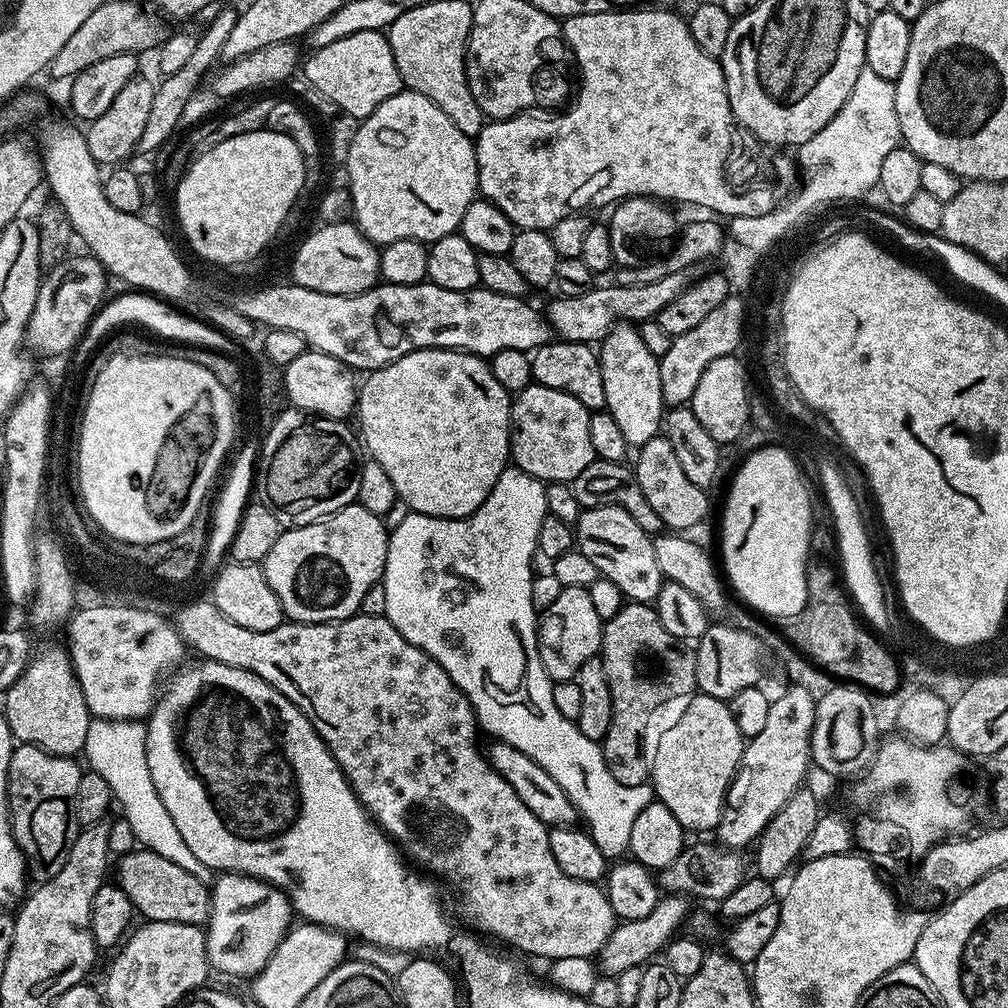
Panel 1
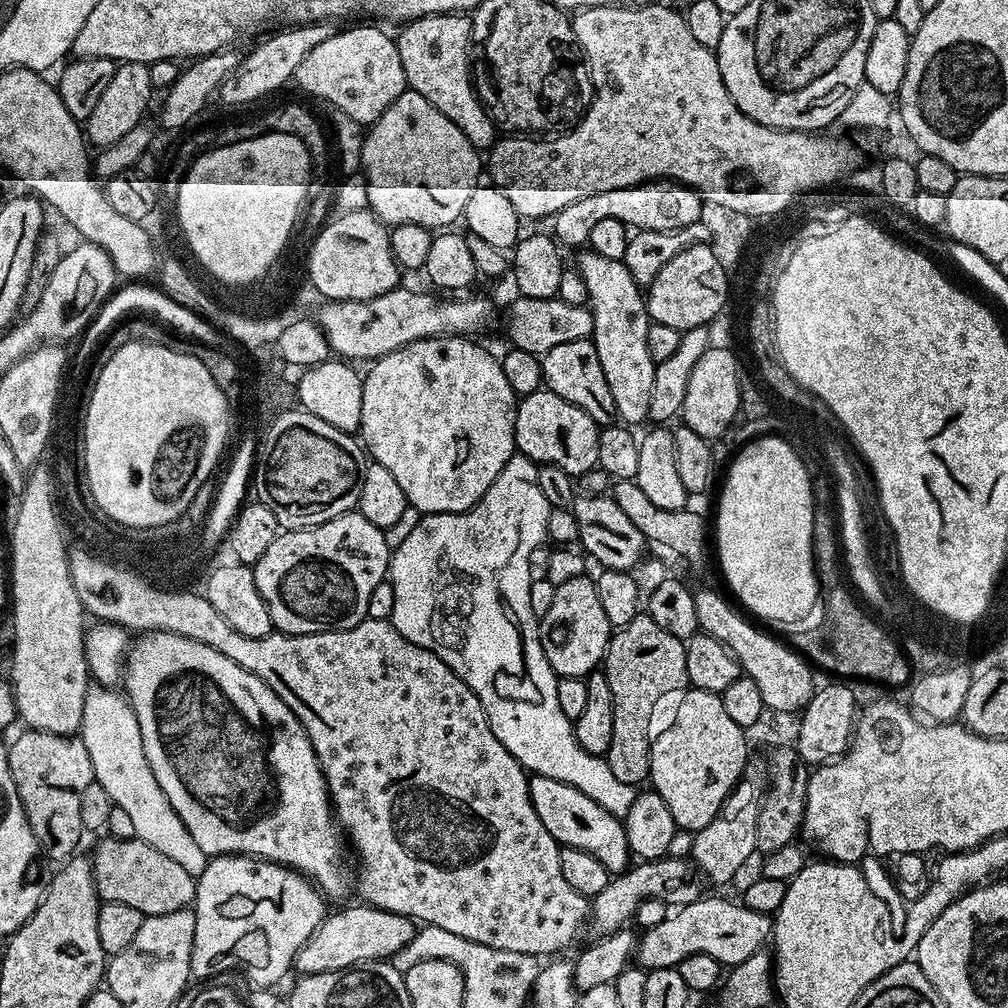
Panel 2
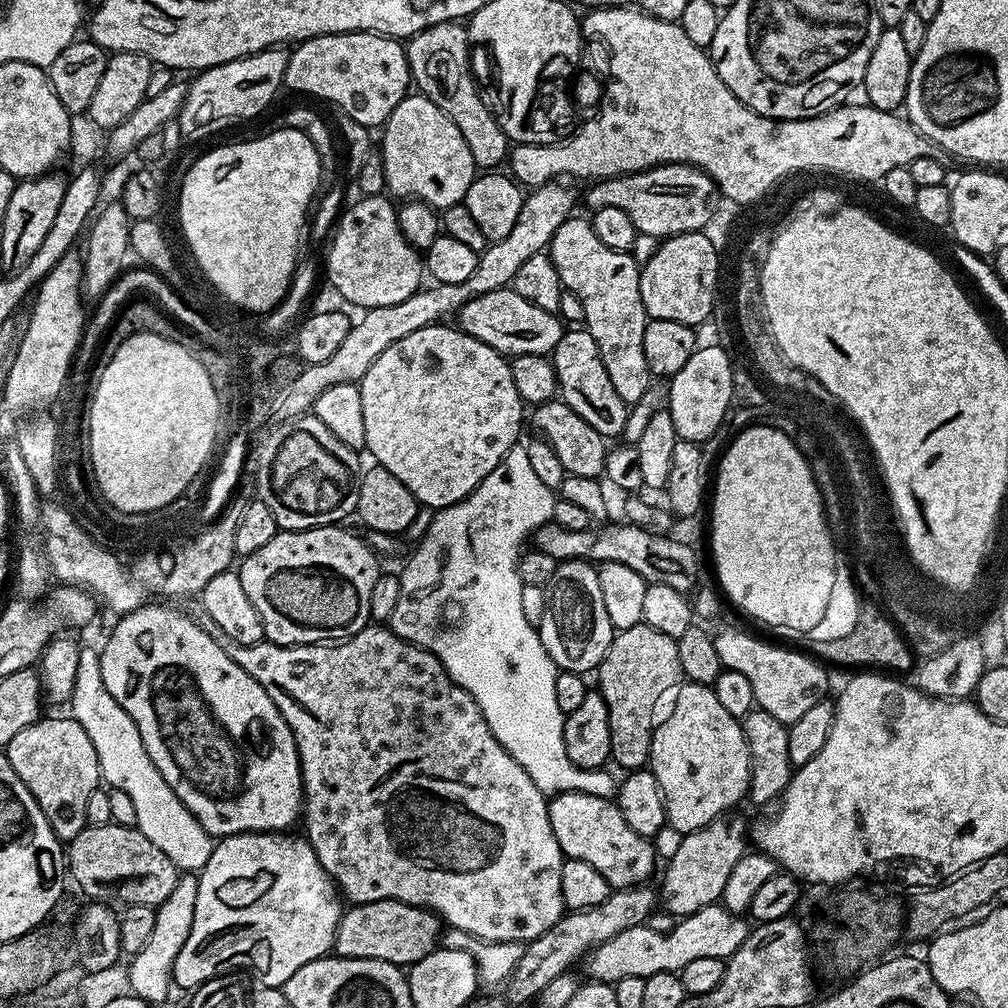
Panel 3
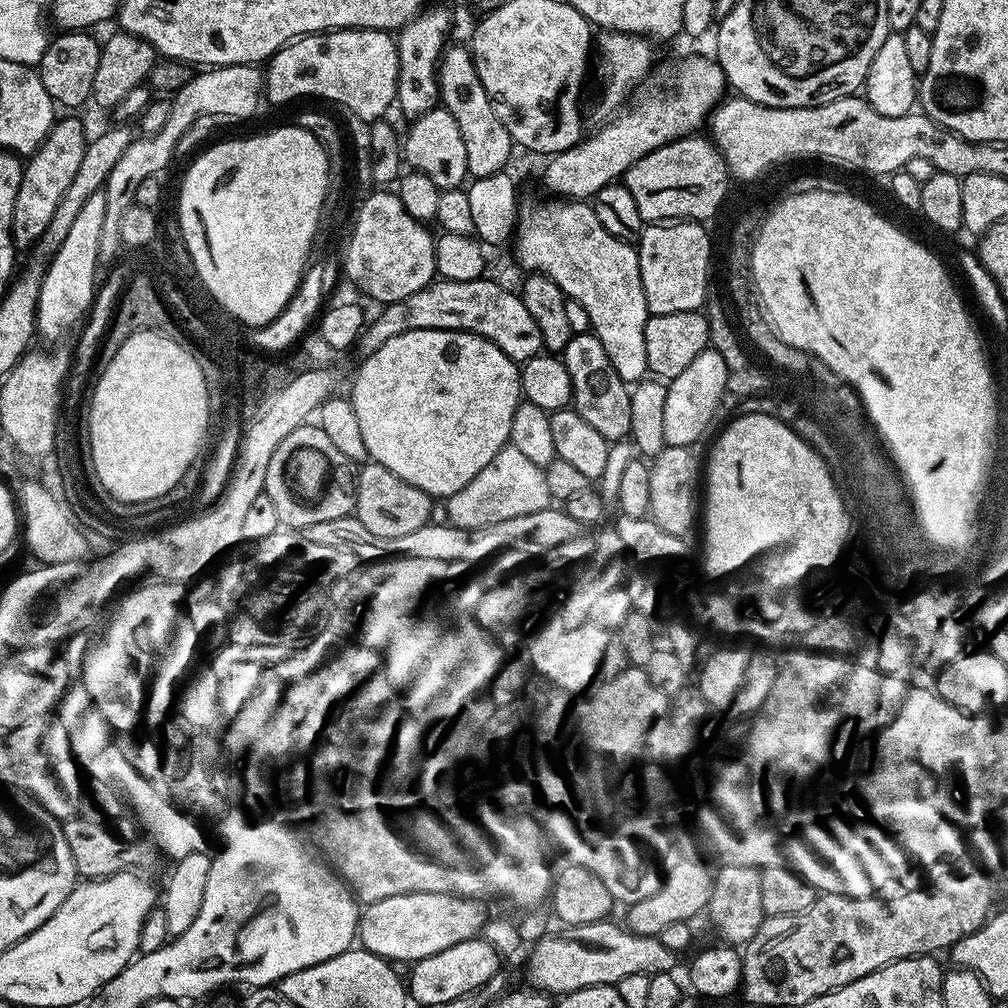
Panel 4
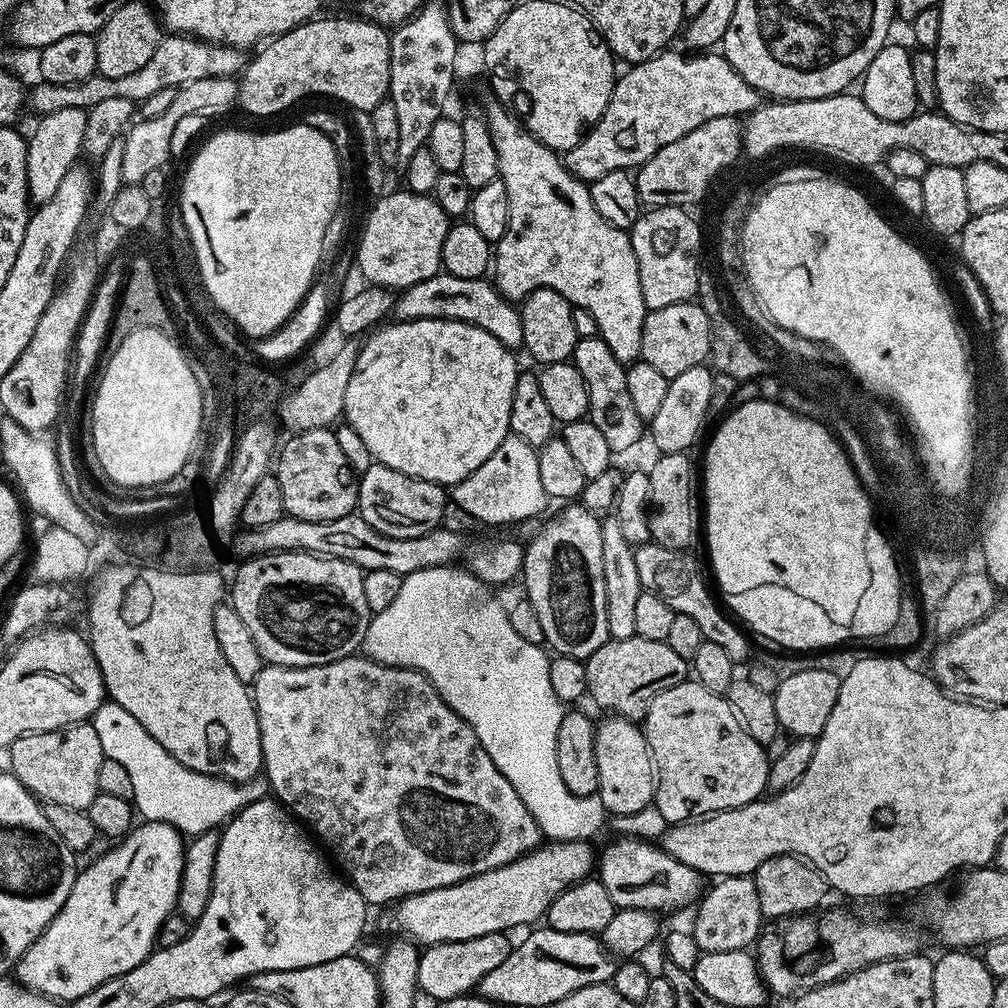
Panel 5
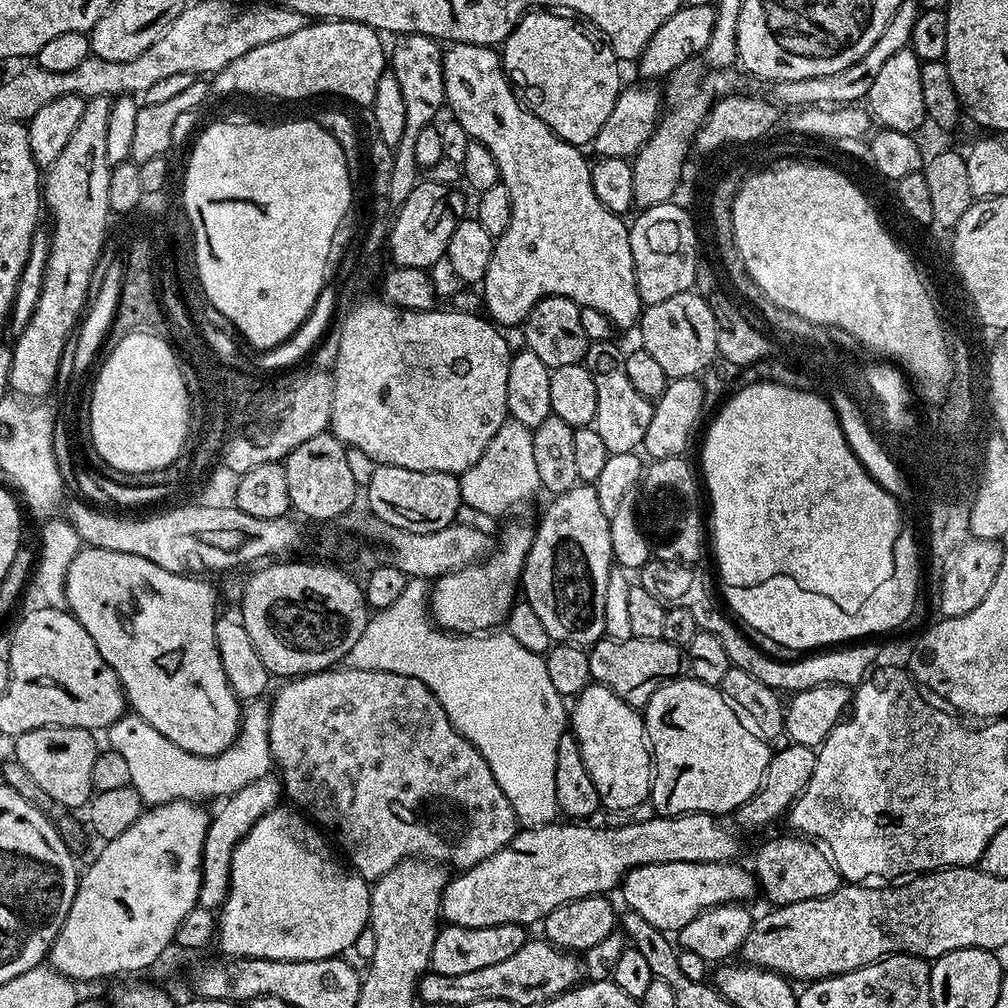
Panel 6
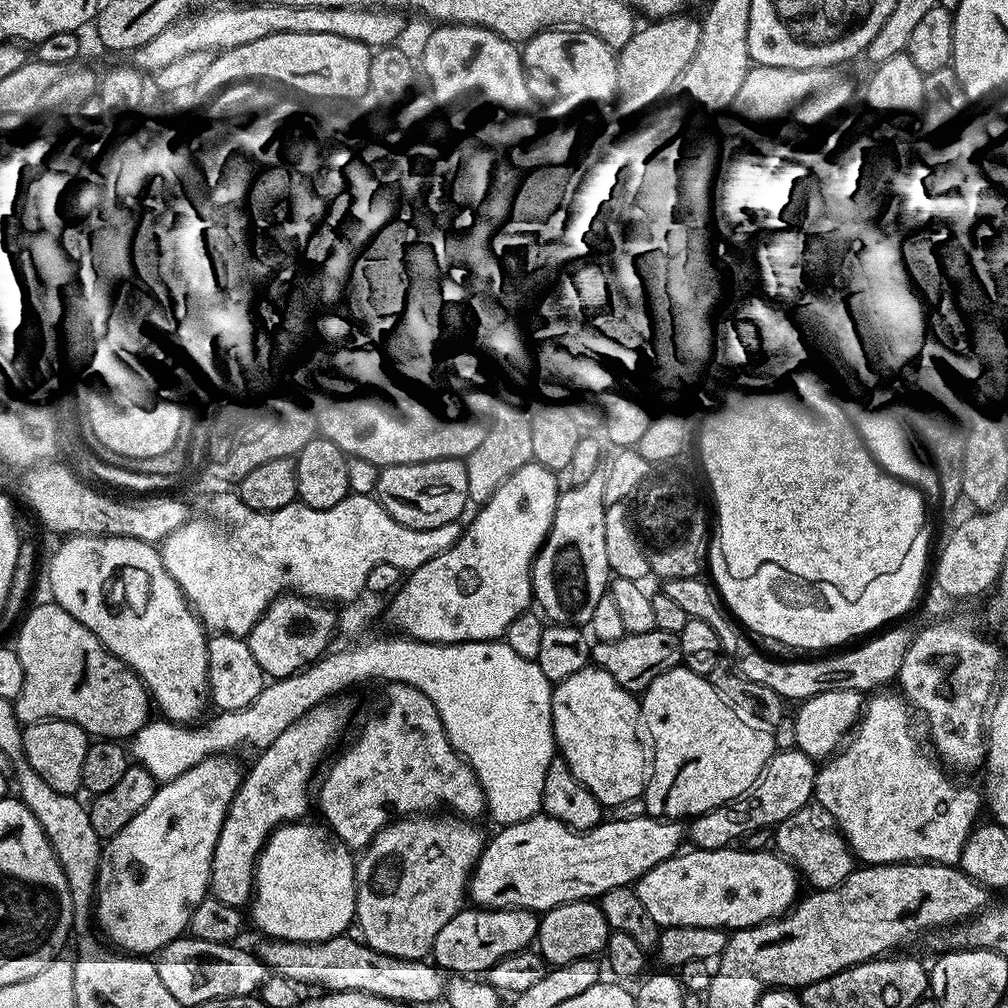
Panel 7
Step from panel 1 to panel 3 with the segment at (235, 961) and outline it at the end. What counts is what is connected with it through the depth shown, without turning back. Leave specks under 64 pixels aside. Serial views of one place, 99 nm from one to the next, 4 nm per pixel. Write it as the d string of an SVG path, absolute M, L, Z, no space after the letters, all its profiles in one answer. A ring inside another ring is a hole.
M243 832L242 834L225 836L215 841L206 866L201 868L198 873L198 902L194 906L194 922L190 926L190 934L186 938L182 950L178 950L178 958L174 958L174 962L172 963L171 973L177 989L188 988L187 990L195 990L201 984L205 984L207 980L215 980L216 977L225 975L227 968L224 967L227 964L234 963L235 960L240 964L252 963L252 976L257 980L255 983L259 987L280 988L288 981L290 974L294 974L294 970L306 966L306 962L317 960L318 957L329 955L333 951L336 943L336 927L342 915L342 907L340 908L341 897L338 895L337 885L334 883L332 877L329 876L326 869L318 862L318 858L314 854L314 850L307 839L303 835L288 835L292 834Z

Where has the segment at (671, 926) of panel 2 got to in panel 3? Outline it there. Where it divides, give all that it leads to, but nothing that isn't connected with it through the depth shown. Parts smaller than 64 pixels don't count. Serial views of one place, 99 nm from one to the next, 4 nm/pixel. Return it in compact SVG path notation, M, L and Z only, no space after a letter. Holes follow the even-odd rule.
M717 902L698 910L689 916L677 919L676 925L669 933L650 930L644 924L622 934L614 934L608 942L602 942L597 948L587 953L588 972L593 981L615 986L622 978L646 979L650 974L663 972L679 973L689 962L698 958L718 958L727 961L746 942L750 924L743 915L726 910L723 903Z

